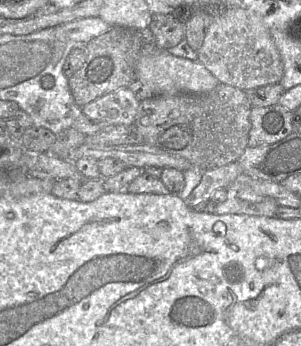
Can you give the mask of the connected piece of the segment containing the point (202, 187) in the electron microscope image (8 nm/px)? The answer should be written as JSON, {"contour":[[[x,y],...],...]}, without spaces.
{"contour":[[[232,162],[224,166],[202,170],[200,183],[194,188],[186,200],[192,204],[202,200],[210,200],[211,195],[218,189],[227,189],[242,173],[239,163]]]}

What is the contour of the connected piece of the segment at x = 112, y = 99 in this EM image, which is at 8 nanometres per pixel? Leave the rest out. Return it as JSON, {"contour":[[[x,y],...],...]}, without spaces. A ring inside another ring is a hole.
{"contour":[[[129,88],[118,89],[103,95],[82,107],[88,118],[106,126],[133,125],[140,101]]]}

